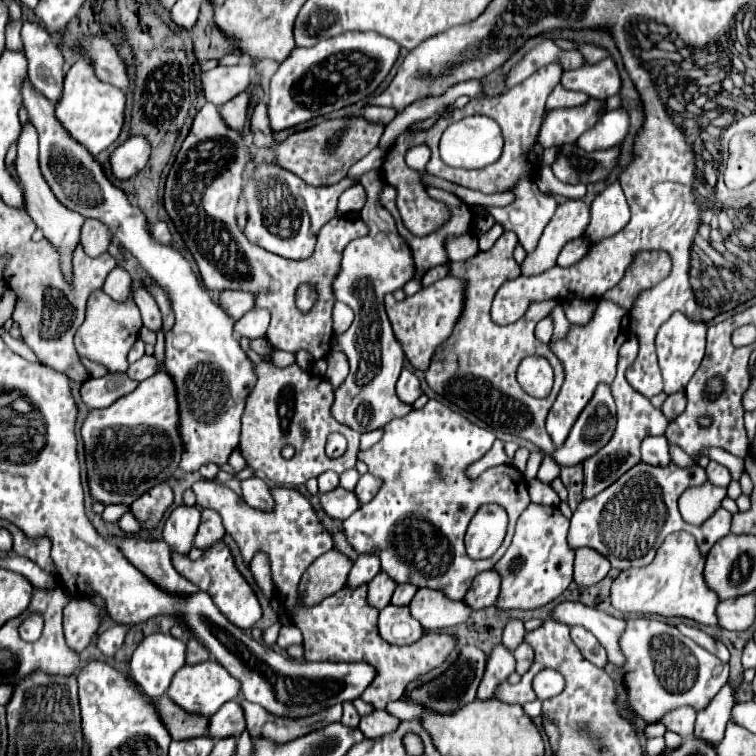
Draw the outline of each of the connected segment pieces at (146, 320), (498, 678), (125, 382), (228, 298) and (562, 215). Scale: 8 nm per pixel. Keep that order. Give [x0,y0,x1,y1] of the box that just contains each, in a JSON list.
[[133,288,161,332],[477,644,515,698],[81,374,139,408],[219,290,255,320],[521,200,591,276]]

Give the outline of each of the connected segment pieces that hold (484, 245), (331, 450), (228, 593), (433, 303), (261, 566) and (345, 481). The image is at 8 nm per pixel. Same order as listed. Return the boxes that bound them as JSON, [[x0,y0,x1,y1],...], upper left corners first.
[[479,224,503,250],[327,434,343,458],[171,542,261,630],[385,276,467,372],[251,554,273,598],[341,468,359,490]]

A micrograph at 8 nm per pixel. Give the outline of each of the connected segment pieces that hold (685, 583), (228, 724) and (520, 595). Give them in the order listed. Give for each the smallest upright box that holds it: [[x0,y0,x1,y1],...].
[[611,534,719,626],[209,700,245,738],[495,504,575,610]]

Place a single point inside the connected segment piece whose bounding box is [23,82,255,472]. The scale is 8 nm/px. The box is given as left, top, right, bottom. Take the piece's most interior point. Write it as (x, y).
(213, 376)

